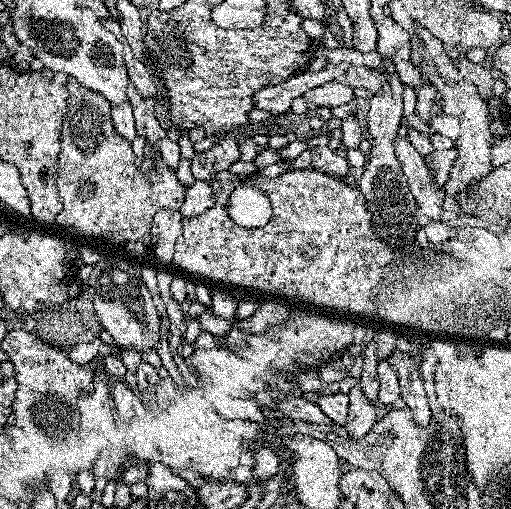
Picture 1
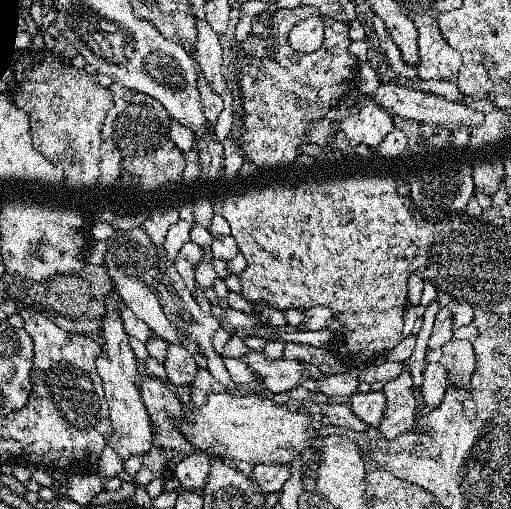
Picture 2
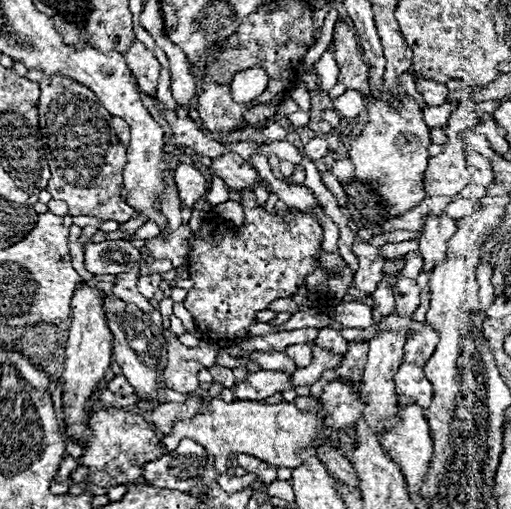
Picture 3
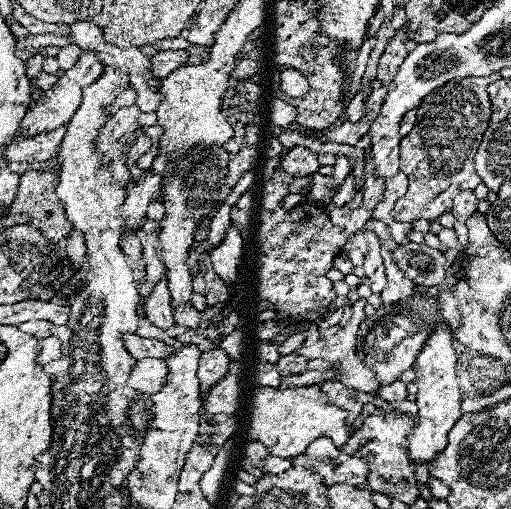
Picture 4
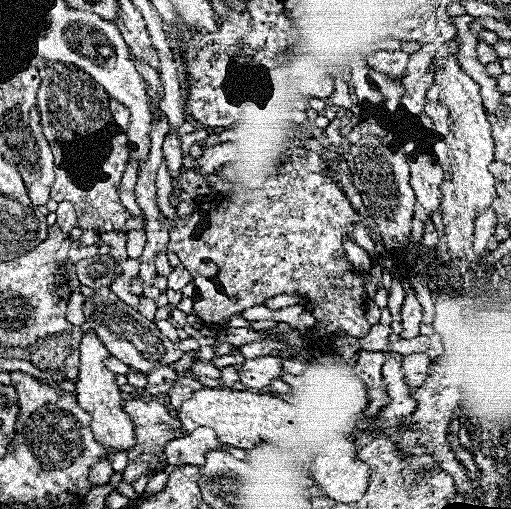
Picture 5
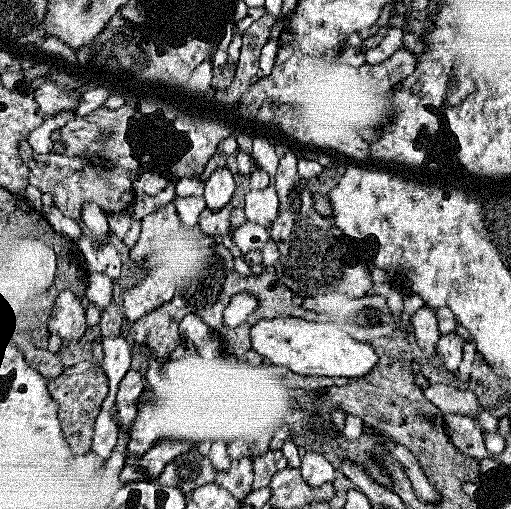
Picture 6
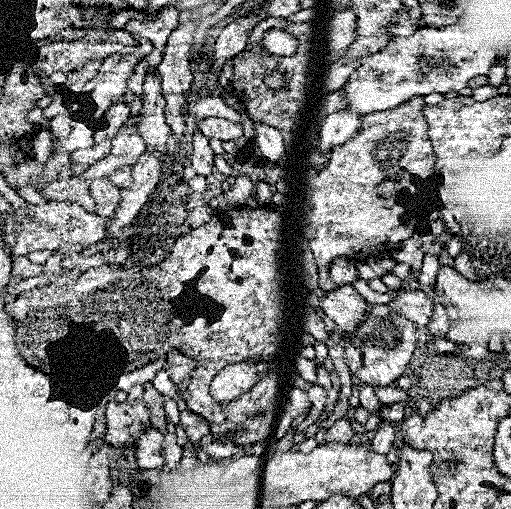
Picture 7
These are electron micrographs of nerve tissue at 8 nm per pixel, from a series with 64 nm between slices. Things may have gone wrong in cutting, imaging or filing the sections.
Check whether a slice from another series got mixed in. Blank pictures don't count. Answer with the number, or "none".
6

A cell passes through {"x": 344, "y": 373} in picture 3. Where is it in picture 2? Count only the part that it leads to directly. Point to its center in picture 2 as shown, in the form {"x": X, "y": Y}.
{"x": 399, "y": 404}

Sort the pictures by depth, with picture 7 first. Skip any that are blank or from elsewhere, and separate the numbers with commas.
7, 1, 2, 5, 4, 3

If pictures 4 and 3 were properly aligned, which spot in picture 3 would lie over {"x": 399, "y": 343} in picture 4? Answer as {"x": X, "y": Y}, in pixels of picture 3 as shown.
{"x": 123, "y": 332}

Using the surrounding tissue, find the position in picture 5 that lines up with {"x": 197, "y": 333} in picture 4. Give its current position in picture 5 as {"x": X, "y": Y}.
{"x": 383, "y": 325}

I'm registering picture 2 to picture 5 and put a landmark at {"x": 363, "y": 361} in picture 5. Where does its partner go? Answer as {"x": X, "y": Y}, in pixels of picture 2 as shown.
{"x": 393, "y": 370}

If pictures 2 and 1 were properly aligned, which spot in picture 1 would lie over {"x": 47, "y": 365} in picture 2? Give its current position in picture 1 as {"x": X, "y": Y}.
{"x": 30, "y": 391}

